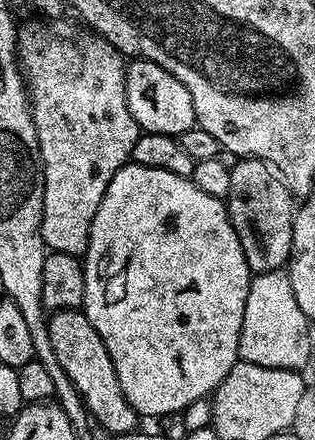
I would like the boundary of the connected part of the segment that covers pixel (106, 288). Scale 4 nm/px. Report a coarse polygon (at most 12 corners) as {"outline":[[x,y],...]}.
{"outline":[[133,161],[82,307],[139,416],[239,362],[252,272],[225,202]]}

